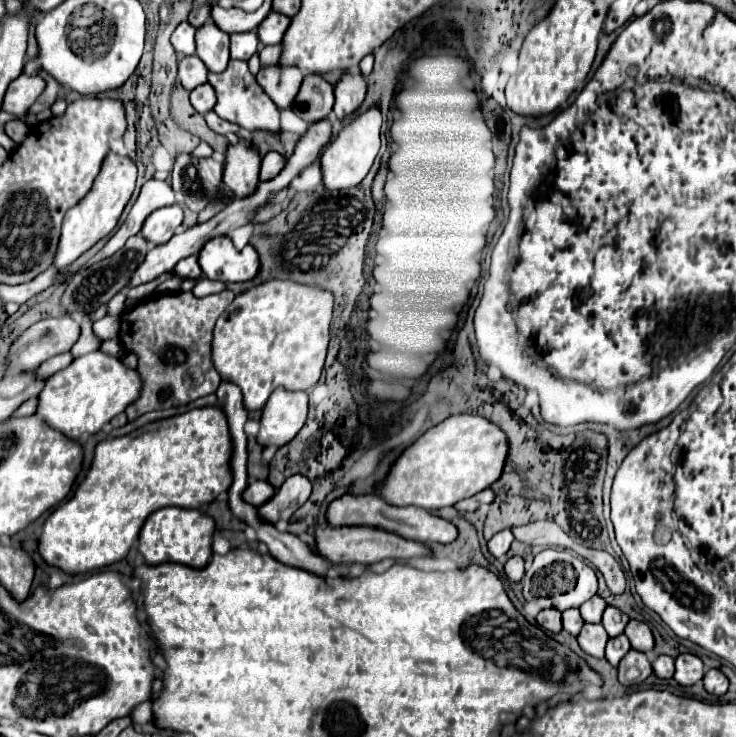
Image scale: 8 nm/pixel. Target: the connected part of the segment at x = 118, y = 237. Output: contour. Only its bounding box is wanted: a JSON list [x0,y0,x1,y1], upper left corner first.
[86,178,176,266]

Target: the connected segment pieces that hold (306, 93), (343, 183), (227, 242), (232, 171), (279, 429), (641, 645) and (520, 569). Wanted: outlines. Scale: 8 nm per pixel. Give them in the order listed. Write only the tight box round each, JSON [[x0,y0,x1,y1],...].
[[294,76,334,124],[322,102,382,190],[198,236,258,282],[224,138,260,198],[258,388,308,446],[624,620,654,652],[504,556,524,582]]

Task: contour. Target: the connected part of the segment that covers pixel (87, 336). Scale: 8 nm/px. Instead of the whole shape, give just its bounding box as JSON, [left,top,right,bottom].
[70,314,102,358]

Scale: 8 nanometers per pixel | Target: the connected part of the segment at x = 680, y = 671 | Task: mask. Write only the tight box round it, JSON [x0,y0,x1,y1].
[674,654,704,686]

